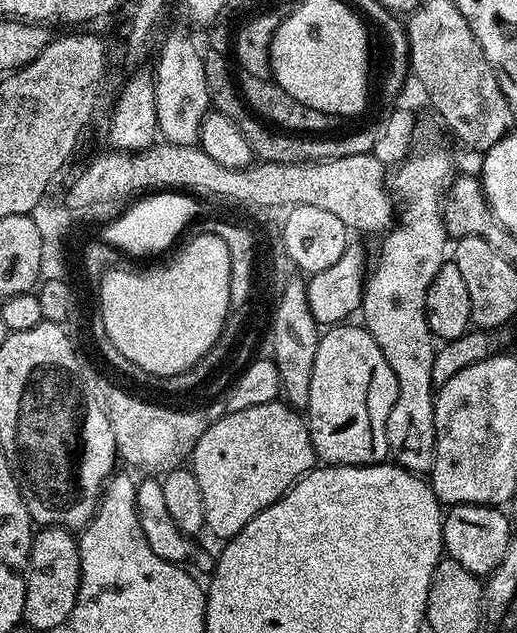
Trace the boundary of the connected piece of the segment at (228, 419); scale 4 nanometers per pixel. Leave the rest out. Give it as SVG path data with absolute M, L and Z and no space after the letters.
M282 400L256 404L235 414L225 414L204 432L192 453L193 460L194 475L196 480L200 480L200 496L204 496L206 530L222 538L221 540L235 538L244 528L244 524L248 524L248 520L264 512L264 508L268 508L276 499L282 497L295 482L300 481L316 466L316 455L307 419Z

